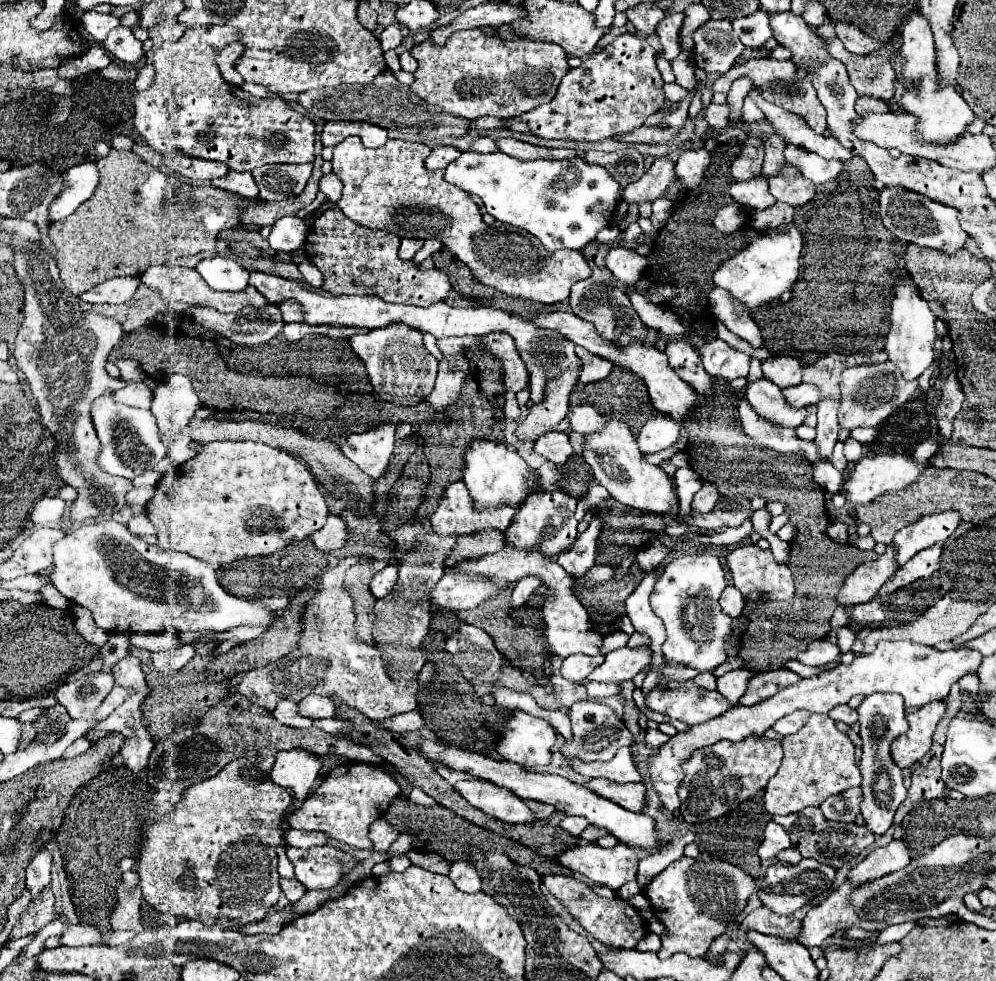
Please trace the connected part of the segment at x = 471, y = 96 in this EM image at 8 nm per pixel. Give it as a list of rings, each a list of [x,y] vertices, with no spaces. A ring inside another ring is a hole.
[[[482,29],[456,31],[444,45],[434,45],[432,41],[414,43],[410,53],[418,61],[410,89],[420,99],[438,103],[444,113],[468,119],[484,115],[504,119],[528,113],[554,99],[560,79],[570,69],[566,51],[556,43],[526,37],[502,39],[498,35],[486,35]]]

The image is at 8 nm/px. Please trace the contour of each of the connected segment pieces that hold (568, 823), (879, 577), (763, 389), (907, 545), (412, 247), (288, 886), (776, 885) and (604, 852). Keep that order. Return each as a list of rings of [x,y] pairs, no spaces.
[[[564,817],[564,819],[560,821],[560,827],[562,827],[564,831],[568,831],[570,835],[574,835],[574,837],[578,837],[588,825],[590,825],[590,823],[588,823],[584,817]]]
[[[888,545],[886,553],[876,561],[860,563],[854,569],[854,573],[850,573],[842,583],[840,591],[836,593],[836,601],[844,607],[868,603],[872,597],[876,597],[878,589],[888,581],[890,575],[892,575],[892,545]]]
[[[764,377],[748,383],[744,393],[746,393],[752,409],[778,427],[796,429],[798,425],[802,425],[804,417],[808,415],[806,409],[788,407],[786,401],[782,401],[782,391]]]
[[[946,511],[940,515],[922,517],[922,521],[916,521],[900,529],[892,541],[896,549],[896,569],[900,569],[918,551],[944,543],[958,525],[960,525],[960,515],[956,511]]]
[[[402,239],[402,245],[398,249],[398,257],[400,259],[412,259],[414,253],[422,247],[422,241],[418,239]]]
[[[280,879],[280,887],[284,891],[284,895],[290,899],[290,903],[296,903],[304,893],[306,893],[306,887],[298,881],[298,879]]]
[[[802,859],[798,865],[784,865],[784,863],[776,861],[768,867],[762,889],[758,891],[758,897],[768,909],[772,909],[780,915],[790,915],[790,913],[798,911],[800,907],[804,907],[806,903],[810,903],[814,897],[828,891],[832,881],[834,881],[834,869],[828,865],[822,865],[814,859]]]
[[[596,843],[576,845],[558,855],[558,863],[576,873],[586,875],[596,885],[606,885],[618,891],[624,883],[636,879],[638,857],[632,847],[618,843],[612,849],[604,849]]]

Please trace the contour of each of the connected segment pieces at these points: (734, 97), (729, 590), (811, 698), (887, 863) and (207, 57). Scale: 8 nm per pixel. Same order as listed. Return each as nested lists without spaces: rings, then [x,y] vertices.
[[[738,79],[736,83],[732,83],[732,89],[730,89],[728,97],[726,97],[726,105],[730,107],[728,119],[730,119],[732,123],[746,125],[744,119],[742,119],[742,101],[744,101],[744,97],[748,95],[750,89],[752,89],[752,85],[750,85],[748,79]]]
[[[726,587],[722,597],[720,597],[720,607],[724,609],[726,615],[730,617],[740,617],[742,609],[746,605],[746,599],[742,597],[742,593],[736,587]]]
[[[880,641],[874,653],[858,655],[850,665],[838,665],[832,671],[822,671],[816,677],[802,679],[796,685],[790,685],[778,691],[774,697],[760,701],[750,707],[732,707],[728,713],[704,723],[692,725],[688,731],[676,733],[666,741],[648,761],[648,773],[654,785],[656,795],[662,805],[670,813],[678,813],[678,785],[682,781],[682,763],[692,757],[696,749],[714,745],[718,741],[744,741],[748,737],[764,737],[764,733],[784,715],[794,711],[808,713],[828,713],[830,709],[844,705],[854,695],[870,695],[874,691],[882,693],[898,693],[904,697],[906,707],[922,707],[930,701],[944,701],[950,693],[950,687],[968,673],[976,673],[976,665],[980,665],[980,653],[972,649],[956,649],[956,651],[938,651],[930,645],[912,643],[912,641]]]
[[[892,839],[886,847],[874,849],[864,861],[860,861],[856,867],[850,869],[848,881],[858,887],[864,883],[870,883],[874,879],[880,879],[888,873],[904,869],[904,865],[910,863],[908,847],[902,839]]]
[[[214,25],[214,27],[200,27],[188,29],[182,39],[170,49],[170,43],[162,43],[160,49],[154,53],[154,83],[150,89],[136,95],[134,107],[134,127],[146,139],[146,143],[156,149],[158,153],[168,151],[182,151],[188,153],[168,153],[164,155],[164,165],[172,171],[188,177],[188,179],[202,179],[210,181],[216,177],[224,177],[228,169],[232,171],[252,171],[256,167],[268,163],[308,163],[314,161],[314,123],[308,117],[302,117],[298,111],[292,111],[280,97],[260,99],[254,97],[240,87],[228,85],[218,67],[214,65],[214,55],[232,41],[238,41],[236,29],[228,25]]]

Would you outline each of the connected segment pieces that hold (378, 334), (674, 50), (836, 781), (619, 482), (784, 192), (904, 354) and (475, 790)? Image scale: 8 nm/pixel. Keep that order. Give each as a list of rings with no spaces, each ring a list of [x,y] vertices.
[[[394,323],[388,327],[372,329],[350,339],[354,353],[364,361],[370,383],[384,401],[394,405],[418,405],[434,389],[438,361],[430,355],[422,341],[422,331],[408,327],[404,323]]]
[[[668,13],[658,25],[656,25],[656,35],[660,37],[660,43],[664,47],[664,59],[672,61],[680,53],[680,39],[678,31],[684,21],[684,13]]]
[[[810,715],[796,735],[788,735],[780,743],[784,747],[784,759],[764,793],[764,805],[770,815],[790,815],[806,807],[820,807],[830,795],[838,795],[862,783],[854,745],[828,715]]]
[[[604,417],[602,431],[584,435],[582,459],[592,467],[594,479],[602,487],[606,487],[616,501],[628,507],[636,507],[640,511],[650,513],[664,513],[678,503],[676,487],[668,481],[666,473],[660,467],[650,465],[642,459],[642,453],[636,449],[636,437],[622,421],[614,417]]]
[[[782,163],[780,173],[774,177],[766,177],[766,181],[776,201],[788,203],[792,207],[802,207],[814,197],[814,183],[806,179],[794,165]]]
[[[900,277],[894,281],[894,299],[890,311],[890,333],[886,337],[886,353],[890,361],[900,369],[906,381],[918,379],[936,359],[934,341],[936,341],[936,317],[930,311],[928,303],[922,299],[918,285],[912,277]]]
[[[482,779],[458,781],[453,787],[472,807],[484,811],[486,815],[498,821],[504,821],[504,823],[534,821],[534,813],[528,809],[528,805],[504,787],[490,785],[488,781],[482,781]]]

